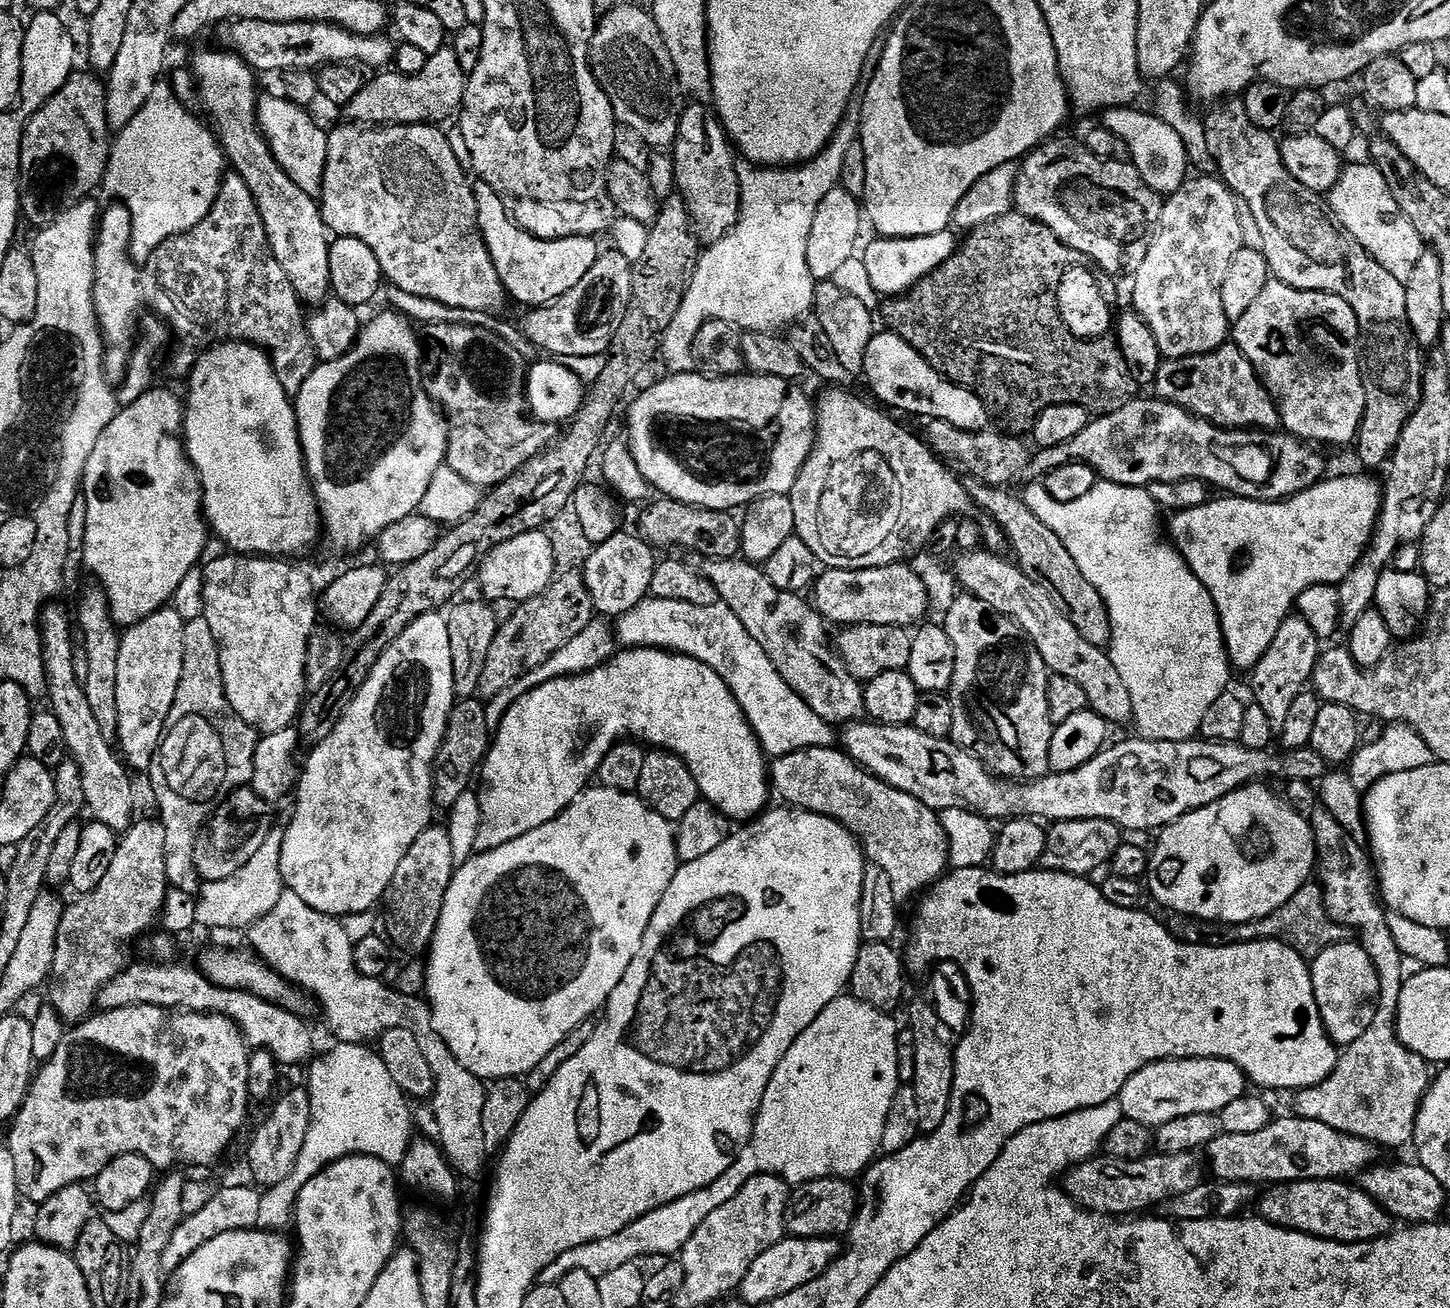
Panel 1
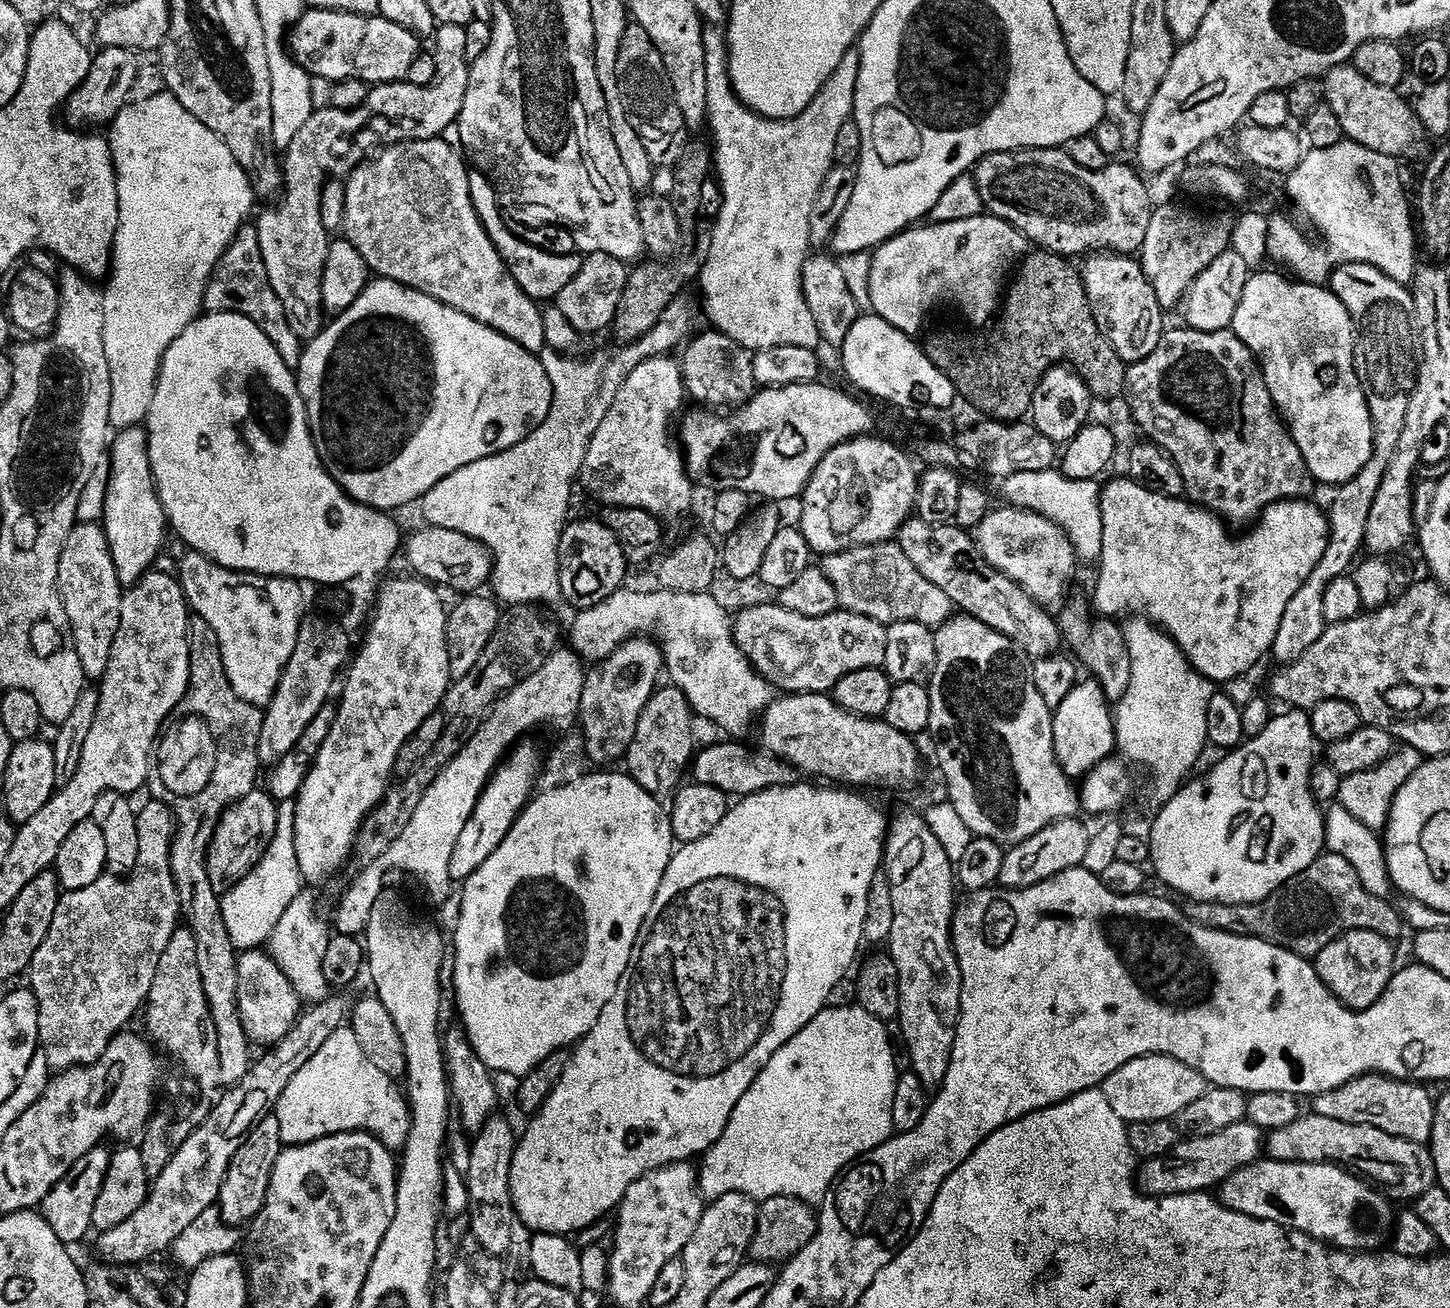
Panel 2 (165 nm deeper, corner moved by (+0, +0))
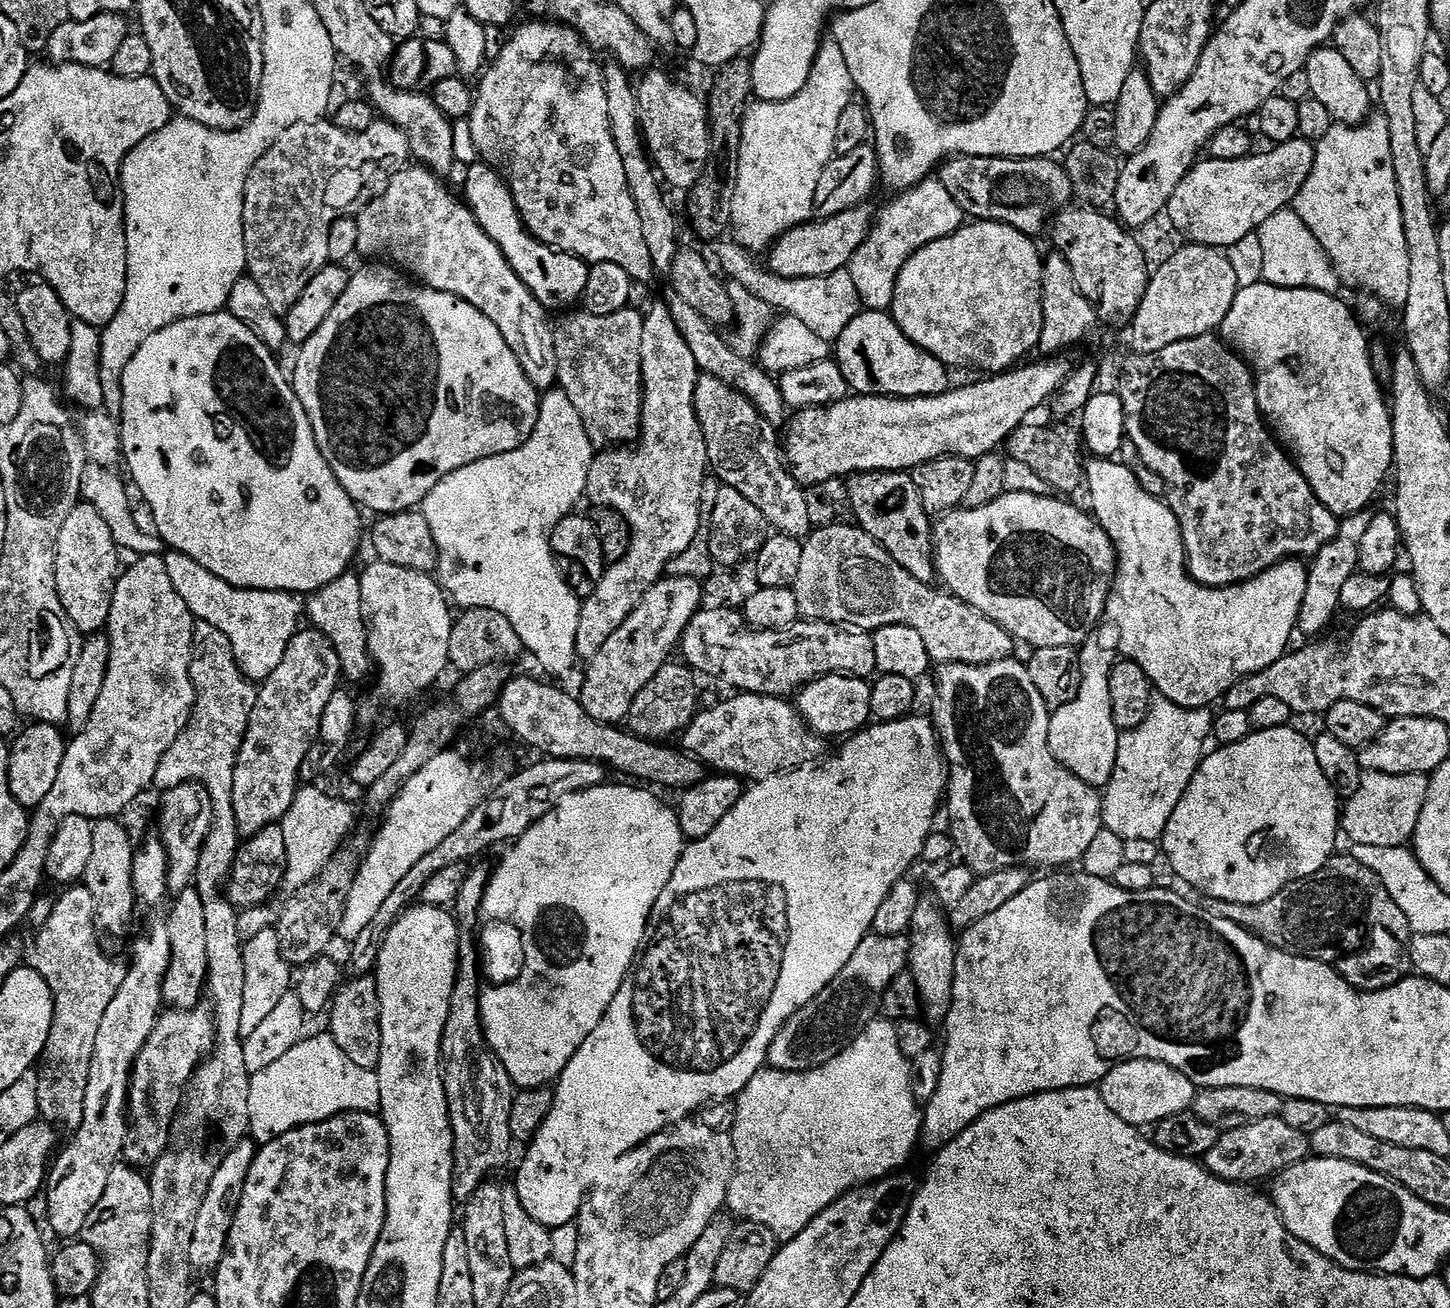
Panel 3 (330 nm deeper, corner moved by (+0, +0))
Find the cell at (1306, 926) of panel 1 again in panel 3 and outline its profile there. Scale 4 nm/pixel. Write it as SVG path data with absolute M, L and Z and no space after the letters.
M1334 854L1329 858L1318 874L1290 882L1278 894L1274 894L1274 898L1266 898L1266 902L1222 902L1213 896L1204 896L1202 906L1206 914L1214 914L1214 918L1226 918L1226 922L1242 926L1242 930L1254 934L1278 950L1311 960L1339 961L1349 947L1347 944L1363 928L1381 928L1394 934L1394 938L1410 941L1414 935L1410 921L1394 903L1394 898L1386 894L1386 886L1382 886L1378 877L1362 866L1362 862L1350 854L1340 855Z

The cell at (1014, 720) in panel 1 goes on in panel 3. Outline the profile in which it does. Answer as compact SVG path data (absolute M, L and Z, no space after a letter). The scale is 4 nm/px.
M1016 658L998 660L989 664L941 664L936 676L936 697L932 700L930 719L936 729L936 735L941 744L941 751L946 757L946 808L948 804L948 820L952 823L950 835L959 859L965 868L969 868L976 876L994 874L998 870L1007 868L1023 868L1033 866L1044 868L1040 870L1056 870L1061 866L1072 866L1080 862L1090 842L1097 837L1102 829L1101 823L1101 793L1082 782L1076 776L1070 775L1054 758L1048 745L1048 721L1050 710L1034 687L1034 682L1028 673L1027 663L1019 664Z

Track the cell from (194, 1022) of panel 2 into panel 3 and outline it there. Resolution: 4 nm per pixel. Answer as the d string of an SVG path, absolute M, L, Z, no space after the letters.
M195 887L187 888L185 892L179 893L179 895L175 897L175 899L176 899L176 905L174 905L172 908L172 920L169 919L167 921L168 933L171 936L171 942L172 942L172 958L171 958L171 964L168 967L168 973L164 976L164 1003L165 1005L167 1005L169 1009L196 1008L205 999L204 992L206 996L206 985L208 983L208 955L206 954L206 906L202 904L202 898L200 897L200 894Z

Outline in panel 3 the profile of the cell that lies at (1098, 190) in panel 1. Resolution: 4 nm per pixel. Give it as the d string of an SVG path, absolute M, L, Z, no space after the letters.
M957 156L940 165L938 179L969 217L1000 220L1036 238L1043 228L1045 231L1050 217L1074 200L1065 165L1054 161L1042 156Z

